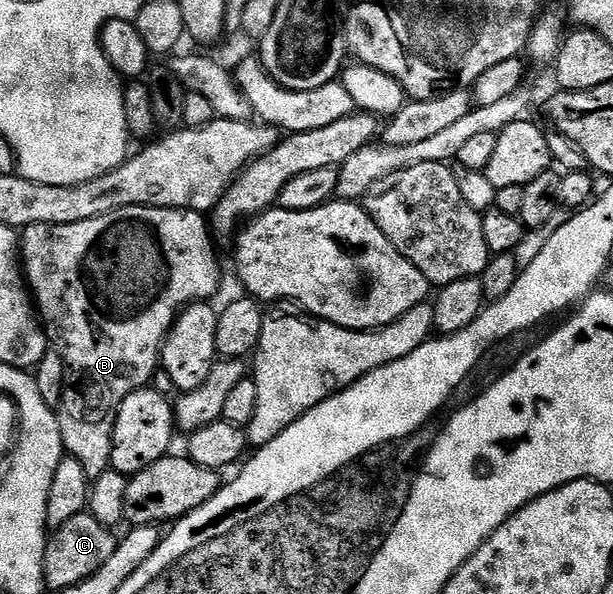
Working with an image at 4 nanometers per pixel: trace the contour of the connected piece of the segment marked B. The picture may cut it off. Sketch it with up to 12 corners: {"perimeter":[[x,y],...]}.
{"perimeter":[[130,206],[31,224],[18,251],[68,378],[67,455],[112,468],[122,402],[180,309],[210,224]]}

